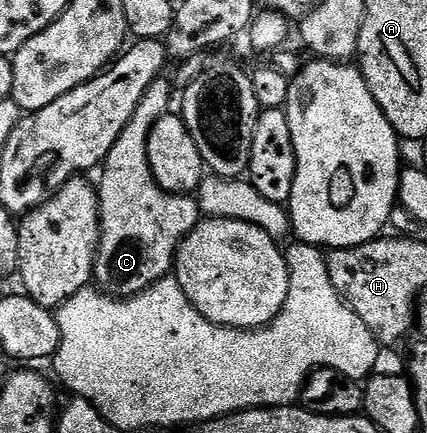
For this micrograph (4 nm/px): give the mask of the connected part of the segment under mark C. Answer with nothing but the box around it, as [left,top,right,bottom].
[93,77,201,298]

